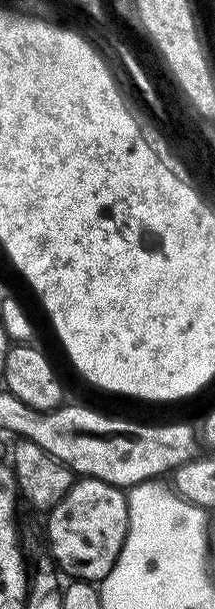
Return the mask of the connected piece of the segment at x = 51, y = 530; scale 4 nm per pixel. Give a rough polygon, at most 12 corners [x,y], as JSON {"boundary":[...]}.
{"boundary":[[82,477],[49,510],[53,564],[101,583],[130,530],[119,486]]}

